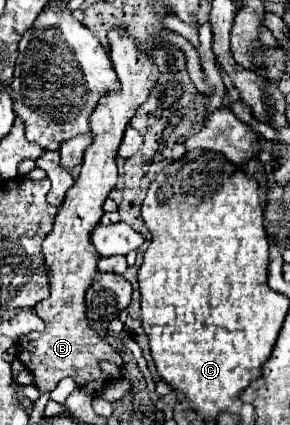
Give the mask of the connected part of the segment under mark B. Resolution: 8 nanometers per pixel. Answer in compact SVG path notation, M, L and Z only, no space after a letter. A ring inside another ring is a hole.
M122 25L110 29L108 47L110 47L112 67L120 81L120 89L102 95L100 103L92 111L90 133L94 141L84 151L84 163L80 175L74 187L66 193L66 199L56 215L54 229L48 233L42 245L48 267L50 297L40 301L34 307L34 311L46 321L46 329L40 333L28 333L20 337L20 341L16 341L16 351L18 351L16 357L34 375L34 385L40 391L52 391L64 377L72 377L78 389L84 389L88 395L96 397L110 381L110 377L102 373L100 363L108 361L118 365L120 377L124 367L124 361L116 353L116 349L92 329L86 317L84 293L98 273L96 269L98 257L90 241L90 231L100 223L100 217L104 215L102 203L116 185L116 151L122 143L122 135L130 119L134 117L136 109L148 99L152 87L158 81L160 71L152 61L152 57L138 47L138 41L132 39Z

